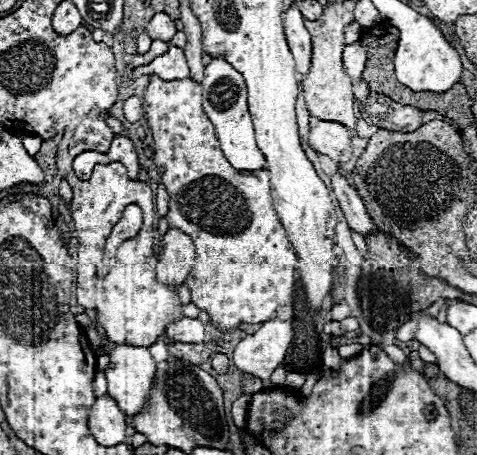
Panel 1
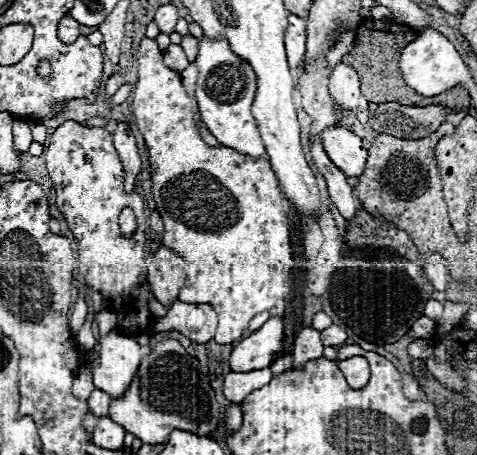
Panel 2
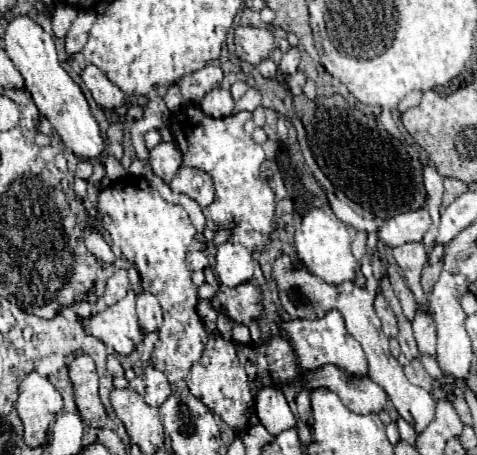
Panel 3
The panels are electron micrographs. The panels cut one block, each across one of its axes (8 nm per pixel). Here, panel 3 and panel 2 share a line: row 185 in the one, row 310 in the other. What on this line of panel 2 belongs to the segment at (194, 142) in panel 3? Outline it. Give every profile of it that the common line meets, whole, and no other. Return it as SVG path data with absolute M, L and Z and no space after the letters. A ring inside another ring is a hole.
M142 38L136 54L140 64L138 82L132 92L134 122L150 154L152 196L166 230L162 244L190 262L190 266L184 266L186 284L178 300L186 304L210 304L220 318L214 340L218 344L232 344L256 314L274 308L278 300L290 294L289 277L295 263L288 236L288 200L278 190L276 176L266 158L250 158L232 148L214 148L202 142L196 130L196 122L200 120L194 114L198 110L196 100L186 96L180 74L164 64L162 54L154 38Z

